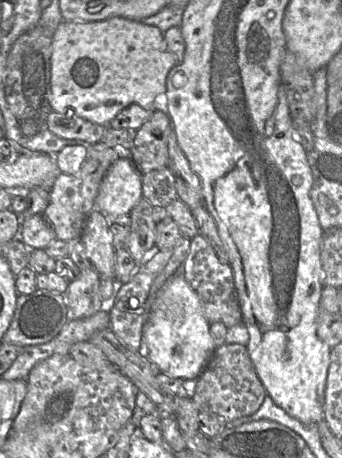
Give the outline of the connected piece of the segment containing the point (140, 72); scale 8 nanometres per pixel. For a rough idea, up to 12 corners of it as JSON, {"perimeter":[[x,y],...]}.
{"perimeter":[[124,17],[62,20],[50,104],[108,125],[155,106],[177,64]]}

